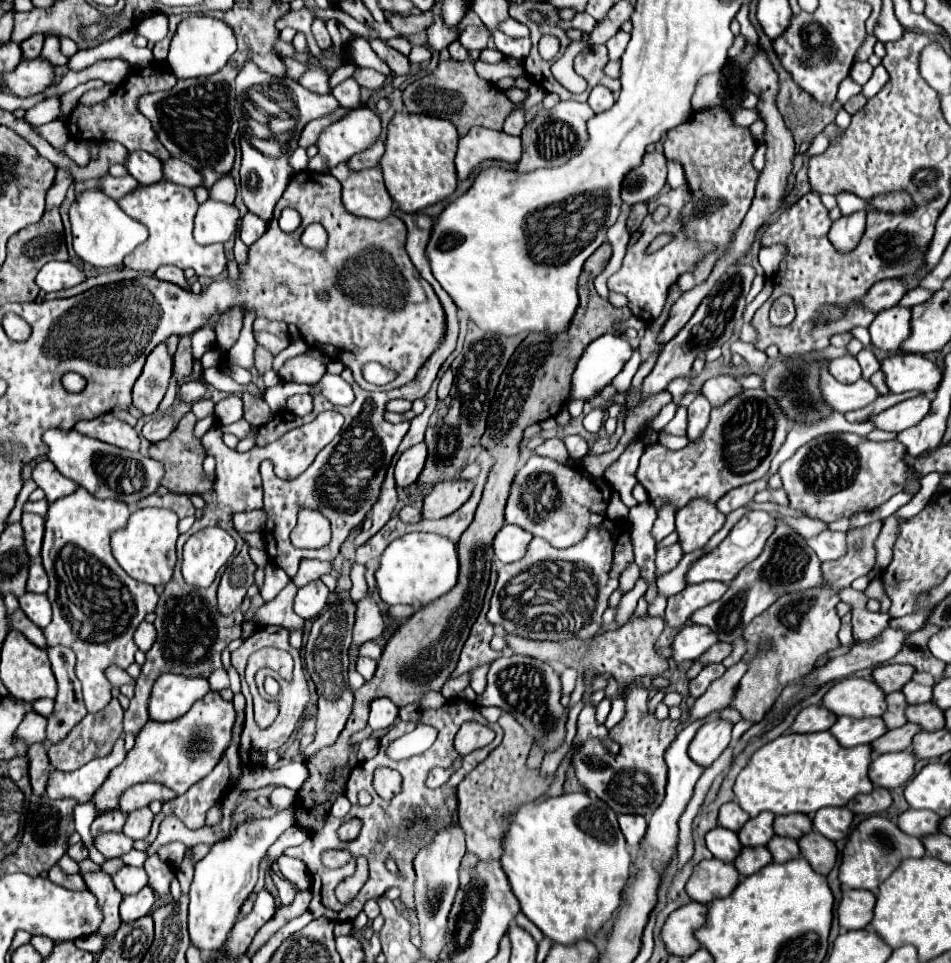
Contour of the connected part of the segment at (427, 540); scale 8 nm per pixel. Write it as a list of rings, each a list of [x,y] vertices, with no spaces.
[[[411,532],[393,540],[381,554],[381,566],[375,572],[379,596],[385,604],[427,606],[457,582],[457,546],[445,536],[433,532]]]

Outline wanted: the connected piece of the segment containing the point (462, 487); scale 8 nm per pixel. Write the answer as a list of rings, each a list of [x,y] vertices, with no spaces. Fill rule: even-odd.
[[[449,480],[435,484],[431,494],[427,494],[423,500],[421,508],[423,518],[443,518],[453,514],[471,496],[471,490],[473,482],[463,480]]]

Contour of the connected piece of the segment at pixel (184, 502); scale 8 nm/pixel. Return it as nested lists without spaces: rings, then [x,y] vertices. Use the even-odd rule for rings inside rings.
[[[153,494],[153,496],[147,496],[145,500],[137,502],[135,508],[145,508],[145,506],[155,506],[155,508],[167,508],[167,510],[173,510],[179,518],[185,518],[185,516],[193,516],[195,514],[195,508],[189,500],[189,496],[185,494],[165,494],[165,496],[159,496],[159,494]]]

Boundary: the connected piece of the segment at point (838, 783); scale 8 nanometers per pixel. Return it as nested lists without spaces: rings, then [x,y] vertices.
[[[815,732],[815,734],[783,734],[773,742],[761,746],[747,762],[747,766],[739,772],[733,792],[737,804],[749,814],[757,816],[759,812],[773,812],[773,814],[813,814],[825,806],[845,806],[857,794],[869,794],[873,784],[867,776],[871,764],[873,748],[870,745],[841,748],[837,740],[829,732]]]

